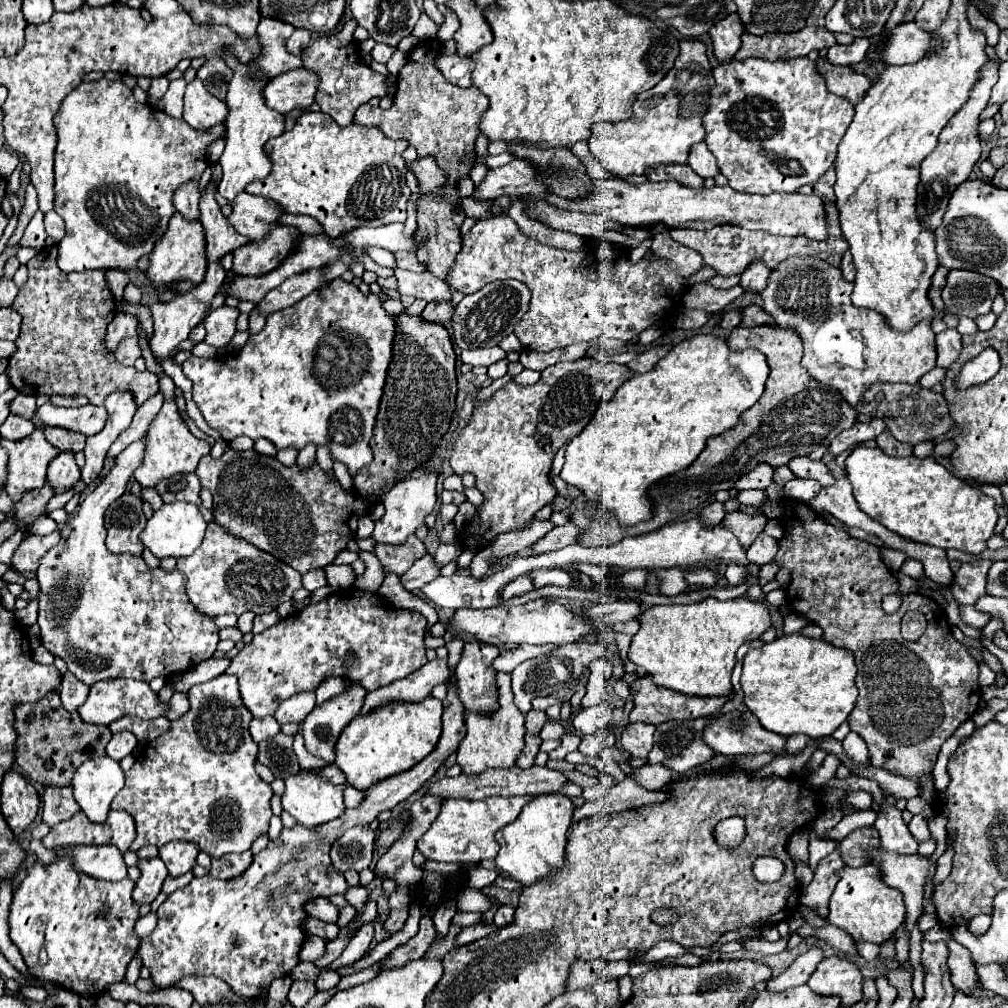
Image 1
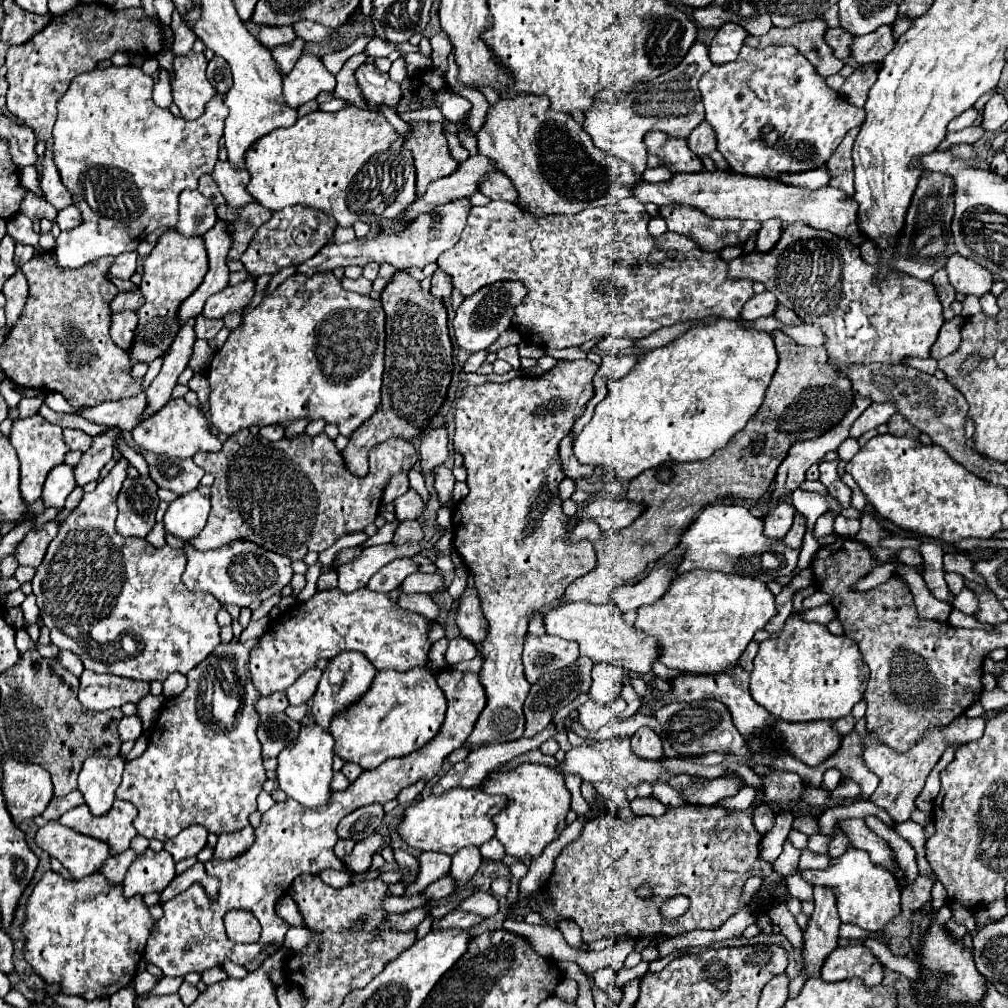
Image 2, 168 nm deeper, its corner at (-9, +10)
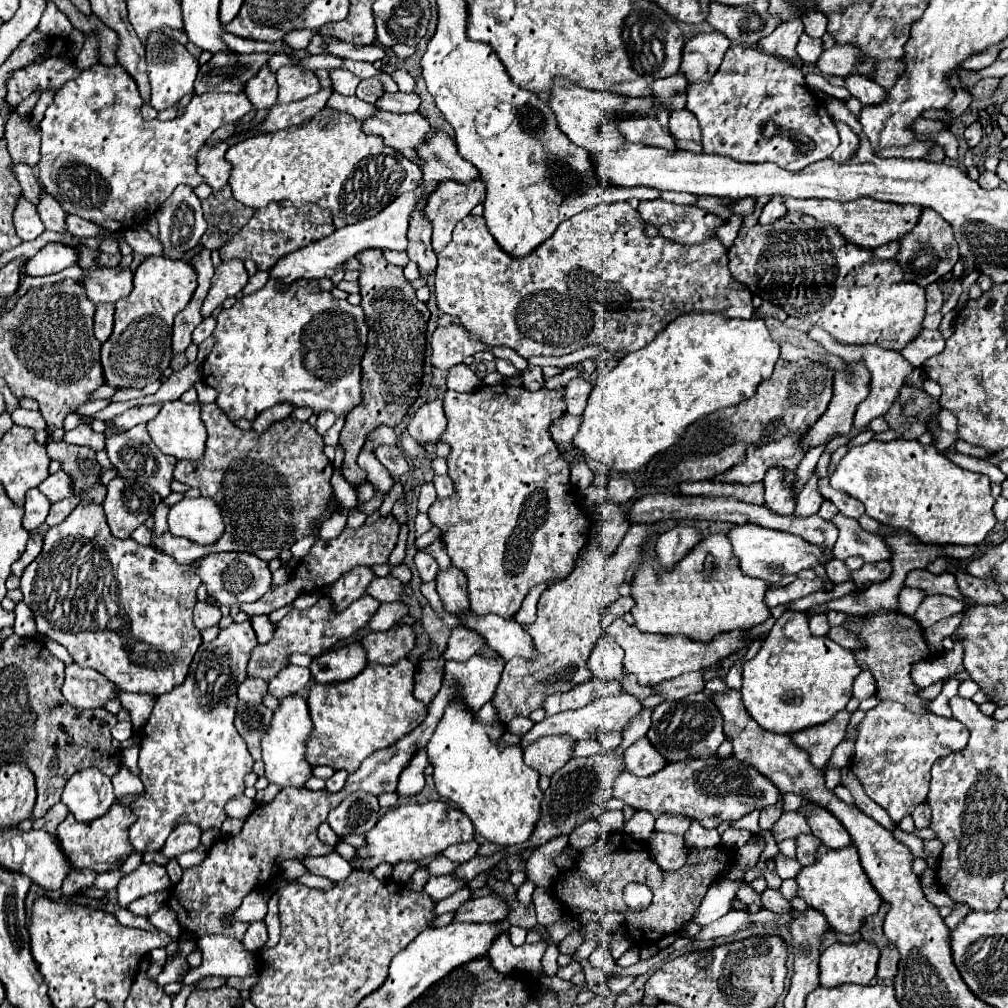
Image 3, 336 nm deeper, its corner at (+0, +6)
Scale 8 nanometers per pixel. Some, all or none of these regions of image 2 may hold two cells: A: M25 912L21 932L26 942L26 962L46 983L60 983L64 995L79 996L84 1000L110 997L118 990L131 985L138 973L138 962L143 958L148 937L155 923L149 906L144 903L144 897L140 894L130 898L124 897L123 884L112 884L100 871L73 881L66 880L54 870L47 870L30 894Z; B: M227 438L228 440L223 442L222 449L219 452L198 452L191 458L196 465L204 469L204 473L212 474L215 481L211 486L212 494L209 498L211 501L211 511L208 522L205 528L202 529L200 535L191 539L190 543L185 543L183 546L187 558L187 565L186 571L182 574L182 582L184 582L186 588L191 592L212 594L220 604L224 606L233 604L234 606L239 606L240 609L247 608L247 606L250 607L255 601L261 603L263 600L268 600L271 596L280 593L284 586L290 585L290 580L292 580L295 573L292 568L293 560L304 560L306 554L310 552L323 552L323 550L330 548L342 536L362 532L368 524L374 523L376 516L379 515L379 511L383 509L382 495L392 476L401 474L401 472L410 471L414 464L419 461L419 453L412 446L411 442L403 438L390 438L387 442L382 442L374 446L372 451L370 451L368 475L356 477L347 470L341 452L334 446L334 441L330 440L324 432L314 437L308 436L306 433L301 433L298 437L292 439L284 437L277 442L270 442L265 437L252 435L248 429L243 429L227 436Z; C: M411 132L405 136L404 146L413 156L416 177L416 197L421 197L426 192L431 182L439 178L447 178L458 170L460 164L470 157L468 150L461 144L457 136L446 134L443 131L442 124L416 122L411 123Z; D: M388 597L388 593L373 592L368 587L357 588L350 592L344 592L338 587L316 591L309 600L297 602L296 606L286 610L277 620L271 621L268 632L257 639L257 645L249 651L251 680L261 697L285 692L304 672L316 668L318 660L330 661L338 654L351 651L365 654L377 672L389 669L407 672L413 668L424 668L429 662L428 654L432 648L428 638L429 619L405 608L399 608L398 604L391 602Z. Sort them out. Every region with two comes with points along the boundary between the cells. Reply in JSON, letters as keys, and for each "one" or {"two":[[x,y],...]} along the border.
{"A":"one","B":{"two":[[189,544],[197,549],[209,549],[232,540],[246,539],[292,560]]},"C":{"two":[[444,132],[449,153],[460,163]]},"D":"one"}

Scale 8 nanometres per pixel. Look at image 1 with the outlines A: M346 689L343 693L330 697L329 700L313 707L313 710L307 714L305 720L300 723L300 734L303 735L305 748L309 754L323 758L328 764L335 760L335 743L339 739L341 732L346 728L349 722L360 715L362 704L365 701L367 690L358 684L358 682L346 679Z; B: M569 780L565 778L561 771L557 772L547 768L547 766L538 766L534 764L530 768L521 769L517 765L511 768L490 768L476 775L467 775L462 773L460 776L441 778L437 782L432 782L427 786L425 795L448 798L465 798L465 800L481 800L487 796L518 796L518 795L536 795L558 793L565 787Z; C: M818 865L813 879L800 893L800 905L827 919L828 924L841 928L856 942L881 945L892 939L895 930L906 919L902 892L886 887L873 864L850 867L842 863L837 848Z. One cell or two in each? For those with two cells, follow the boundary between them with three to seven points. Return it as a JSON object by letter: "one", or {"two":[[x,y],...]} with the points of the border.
{"A":"one","B":"one","C":{"two":[[845,865],[837,873],[836,884],[829,898],[827,919]]}}

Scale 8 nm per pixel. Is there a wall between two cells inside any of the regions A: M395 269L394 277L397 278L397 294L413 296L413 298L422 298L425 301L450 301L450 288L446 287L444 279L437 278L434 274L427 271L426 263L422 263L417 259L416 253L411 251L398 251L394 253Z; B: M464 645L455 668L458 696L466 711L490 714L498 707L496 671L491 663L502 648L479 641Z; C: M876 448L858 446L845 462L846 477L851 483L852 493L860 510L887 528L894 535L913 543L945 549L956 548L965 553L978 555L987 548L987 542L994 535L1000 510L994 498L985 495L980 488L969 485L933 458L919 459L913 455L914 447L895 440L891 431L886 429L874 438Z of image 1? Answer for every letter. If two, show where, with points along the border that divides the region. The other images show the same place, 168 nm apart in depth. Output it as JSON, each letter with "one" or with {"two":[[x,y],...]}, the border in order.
{"A":{"two":[[397,268],[413,272],[426,271]]},"B":"one","C":{"two":[[877,447],[885,453],[896,456],[912,455]]}}

